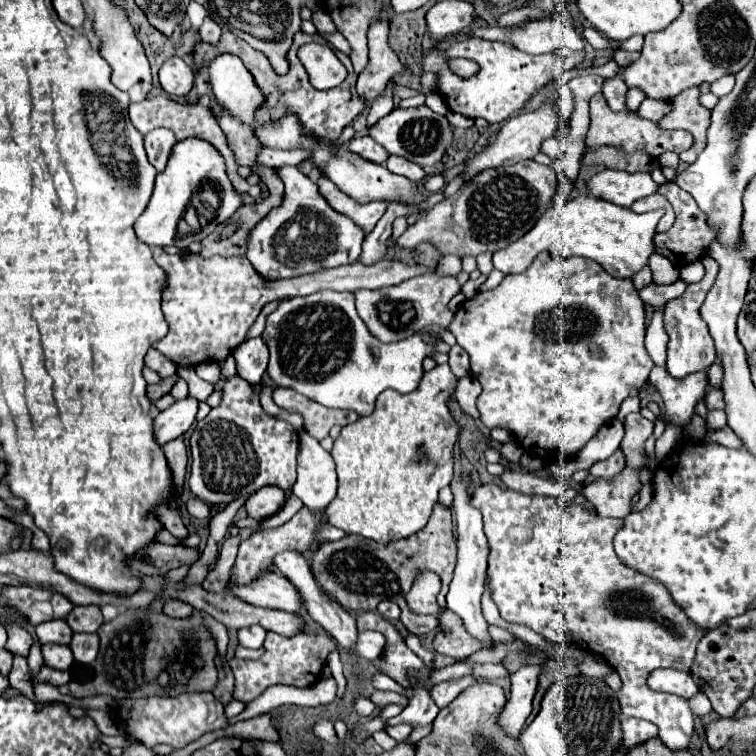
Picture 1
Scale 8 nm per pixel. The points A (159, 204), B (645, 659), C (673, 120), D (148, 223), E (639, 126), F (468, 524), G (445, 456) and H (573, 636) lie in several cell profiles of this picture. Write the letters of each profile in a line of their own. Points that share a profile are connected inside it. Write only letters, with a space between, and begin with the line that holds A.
A D
B H
C
E
F
G

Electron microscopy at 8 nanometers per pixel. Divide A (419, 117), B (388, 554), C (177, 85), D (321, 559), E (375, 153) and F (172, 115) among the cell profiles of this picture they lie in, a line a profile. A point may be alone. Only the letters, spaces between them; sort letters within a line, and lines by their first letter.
A
B D
C
E
F

